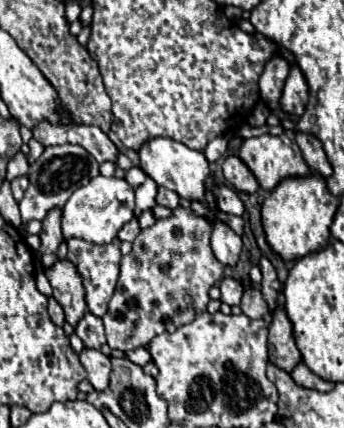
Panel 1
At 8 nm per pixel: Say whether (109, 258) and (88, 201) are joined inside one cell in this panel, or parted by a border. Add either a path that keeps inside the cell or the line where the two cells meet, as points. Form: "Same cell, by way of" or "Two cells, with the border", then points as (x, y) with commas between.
Two cells, with the border (66, 240), (77, 238), (97, 245), (106, 245), (107, 243), (111, 243), (113, 239), (117, 238)

